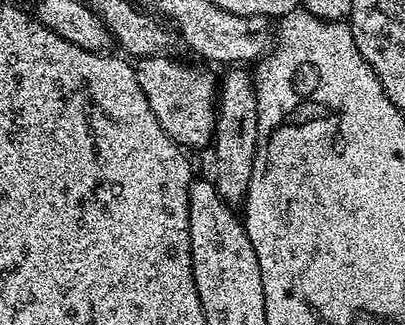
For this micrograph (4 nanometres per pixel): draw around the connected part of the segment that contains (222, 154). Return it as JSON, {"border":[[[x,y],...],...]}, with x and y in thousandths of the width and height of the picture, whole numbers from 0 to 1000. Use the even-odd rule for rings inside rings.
{"border":[[[570,209],[536,252],[536,335],[531,345],[531,538],[526,557],[546,615],[575,640],[598,637],[610,618],[615,554],[625,542],[625,492],[635,468],[635,283],[622,218]]]}

